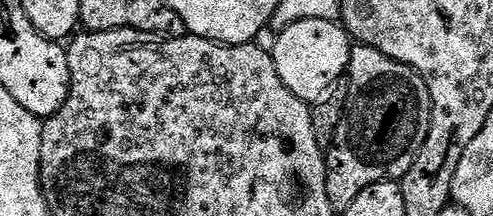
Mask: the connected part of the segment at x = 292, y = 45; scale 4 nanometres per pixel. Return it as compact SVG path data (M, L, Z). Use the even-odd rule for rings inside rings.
M301 20L278 31L276 38L279 39L270 55L277 64L277 76L285 80L285 88L289 88L289 92L302 102L315 102L329 84L340 81L346 75L353 39L338 21Z

